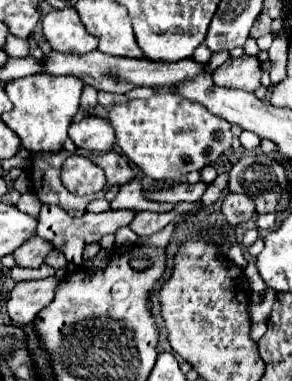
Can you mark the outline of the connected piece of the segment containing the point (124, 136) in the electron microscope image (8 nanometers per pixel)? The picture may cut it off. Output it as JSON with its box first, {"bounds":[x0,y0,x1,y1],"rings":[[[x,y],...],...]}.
{"bounds":[108,92,232,180],"rings":[[[156,92],[148,100],[116,104],[108,118],[120,150],[154,180],[180,180],[188,172],[216,162],[232,144],[228,120],[214,116],[202,104],[186,100],[176,92]]]}

